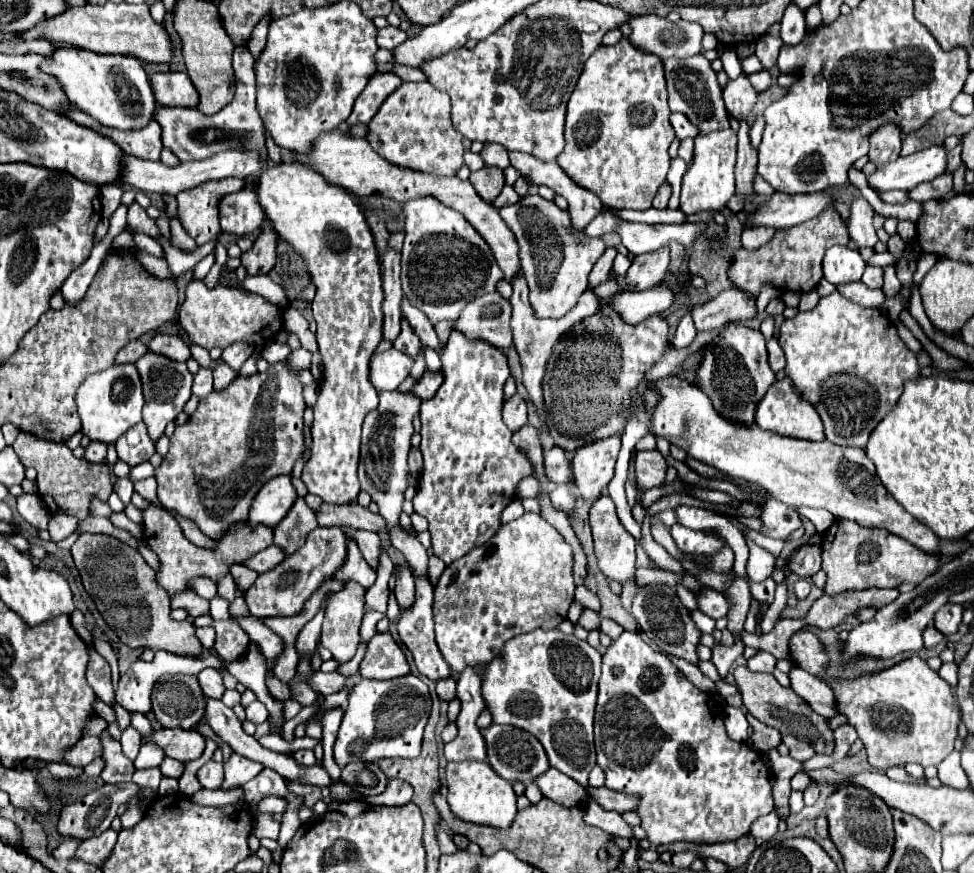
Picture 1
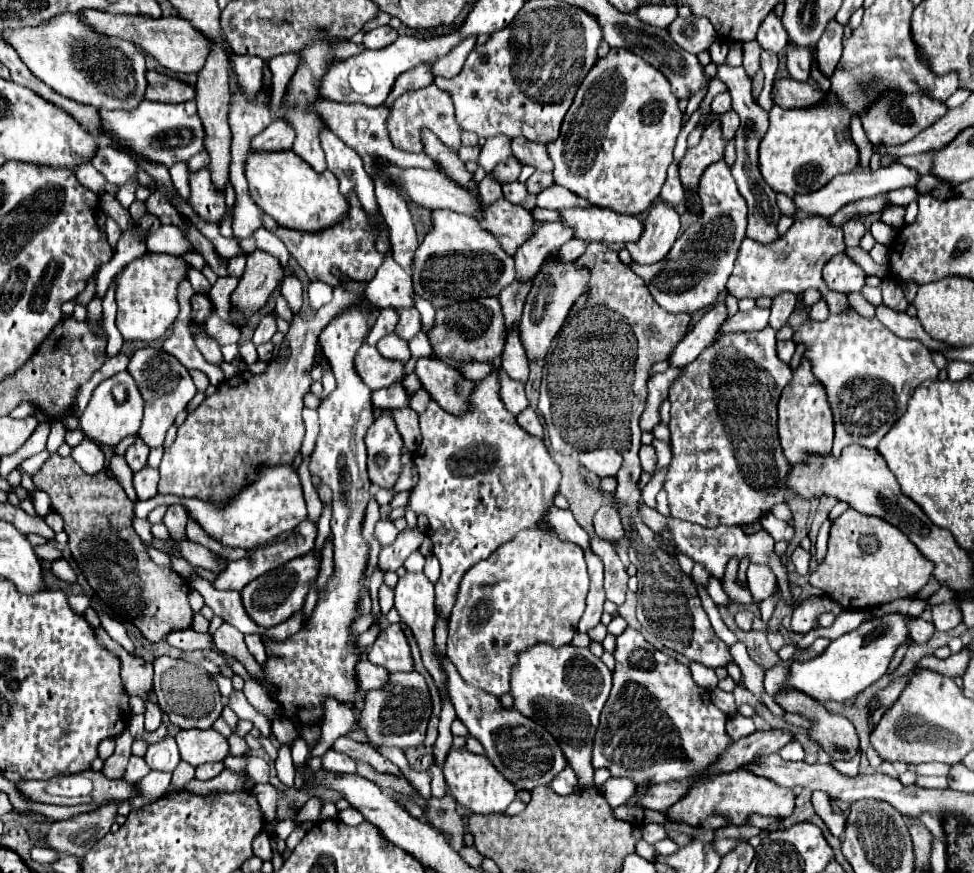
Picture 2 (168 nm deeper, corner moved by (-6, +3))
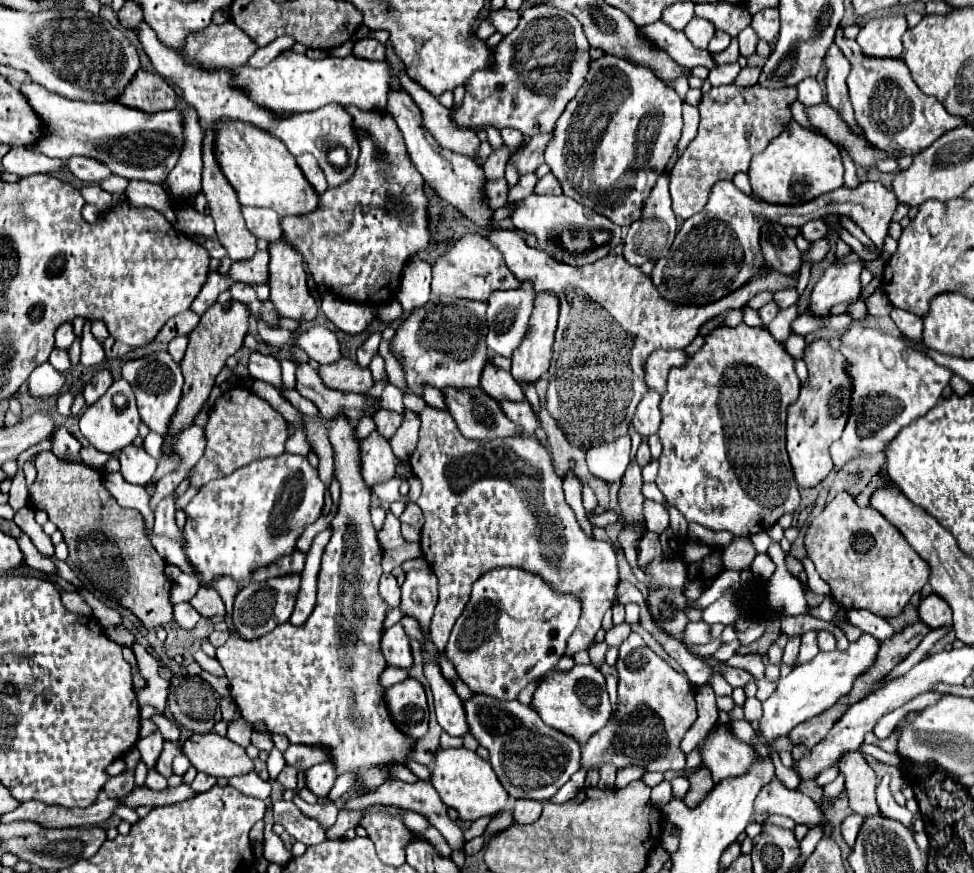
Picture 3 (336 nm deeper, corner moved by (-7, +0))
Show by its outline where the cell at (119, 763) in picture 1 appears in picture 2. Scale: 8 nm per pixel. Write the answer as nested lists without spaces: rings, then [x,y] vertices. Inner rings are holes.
[[[131,755],[131,757],[129,757],[127,771],[125,771],[123,779],[125,779],[127,783],[137,783],[137,781],[141,781],[149,771],[151,771],[151,769],[149,769],[149,765],[145,763],[145,759],[143,759],[143,757]]]

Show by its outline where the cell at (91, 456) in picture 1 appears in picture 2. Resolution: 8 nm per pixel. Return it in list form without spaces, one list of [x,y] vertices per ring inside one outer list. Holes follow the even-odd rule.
[[[85,439],[81,445],[73,447],[71,457],[81,465],[83,471],[87,471],[89,475],[95,475],[97,471],[101,471],[101,467],[105,465],[105,455],[101,451],[101,447],[97,443],[93,443],[91,439]]]

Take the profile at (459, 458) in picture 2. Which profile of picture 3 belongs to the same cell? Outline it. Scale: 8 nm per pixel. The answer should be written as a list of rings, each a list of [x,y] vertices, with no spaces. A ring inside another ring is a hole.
[[[426,406],[420,412],[420,438],[410,458],[410,466],[414,476],[422,480],[422,494],[416,502],[422,508],[426,520],[422,526],[420,546],[428,566],[438,576],[440,586],[438,606],[430,624],[430,638],[434,638],[438,652],[444,650],[454,622],[470,600],[472,584],[484,572],[504,566],[530,570],[532,574],[542,576],[544,582],[550,582],[550,586],[554,586],[560,594],[578,594],[582,602],[582,614],[576,630],[568,638],[566,656],[586,650],[600,630],[606,610],[610,610],[616,602],[616,552],[612,544],[602,540],[596,542],[580,528],[572,508],[564,500],[562,478],[554,472],[550,452],[534,436],[514,436],[494,442],[466,440],[462,438],[450,414]]]

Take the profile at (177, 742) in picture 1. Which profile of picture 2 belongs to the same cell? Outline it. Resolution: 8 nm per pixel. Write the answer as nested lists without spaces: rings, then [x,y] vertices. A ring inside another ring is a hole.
[[[181,729],[175,735],[181,759],[197,767],[201,763],[215,763],[227,757],[227,739],[215,729]]]

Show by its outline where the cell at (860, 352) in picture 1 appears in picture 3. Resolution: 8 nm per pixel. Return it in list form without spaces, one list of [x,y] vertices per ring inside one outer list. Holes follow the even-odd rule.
[[[850,326],[842,336],[842,342],[840,352],[850,362],[852,414],[842,438],[830,448],[838,472],[832,484],[834,490],[838,490],[836,494],[846,490],[847,478],[852,472],[861,475],[861,483],[869,483],[871,477],[886,464],[884,448],[890,444],[894,434],[932,410],[954,376],[950,368],[938,366],[928,356],[908,348],[904,340],[872,328]]]

